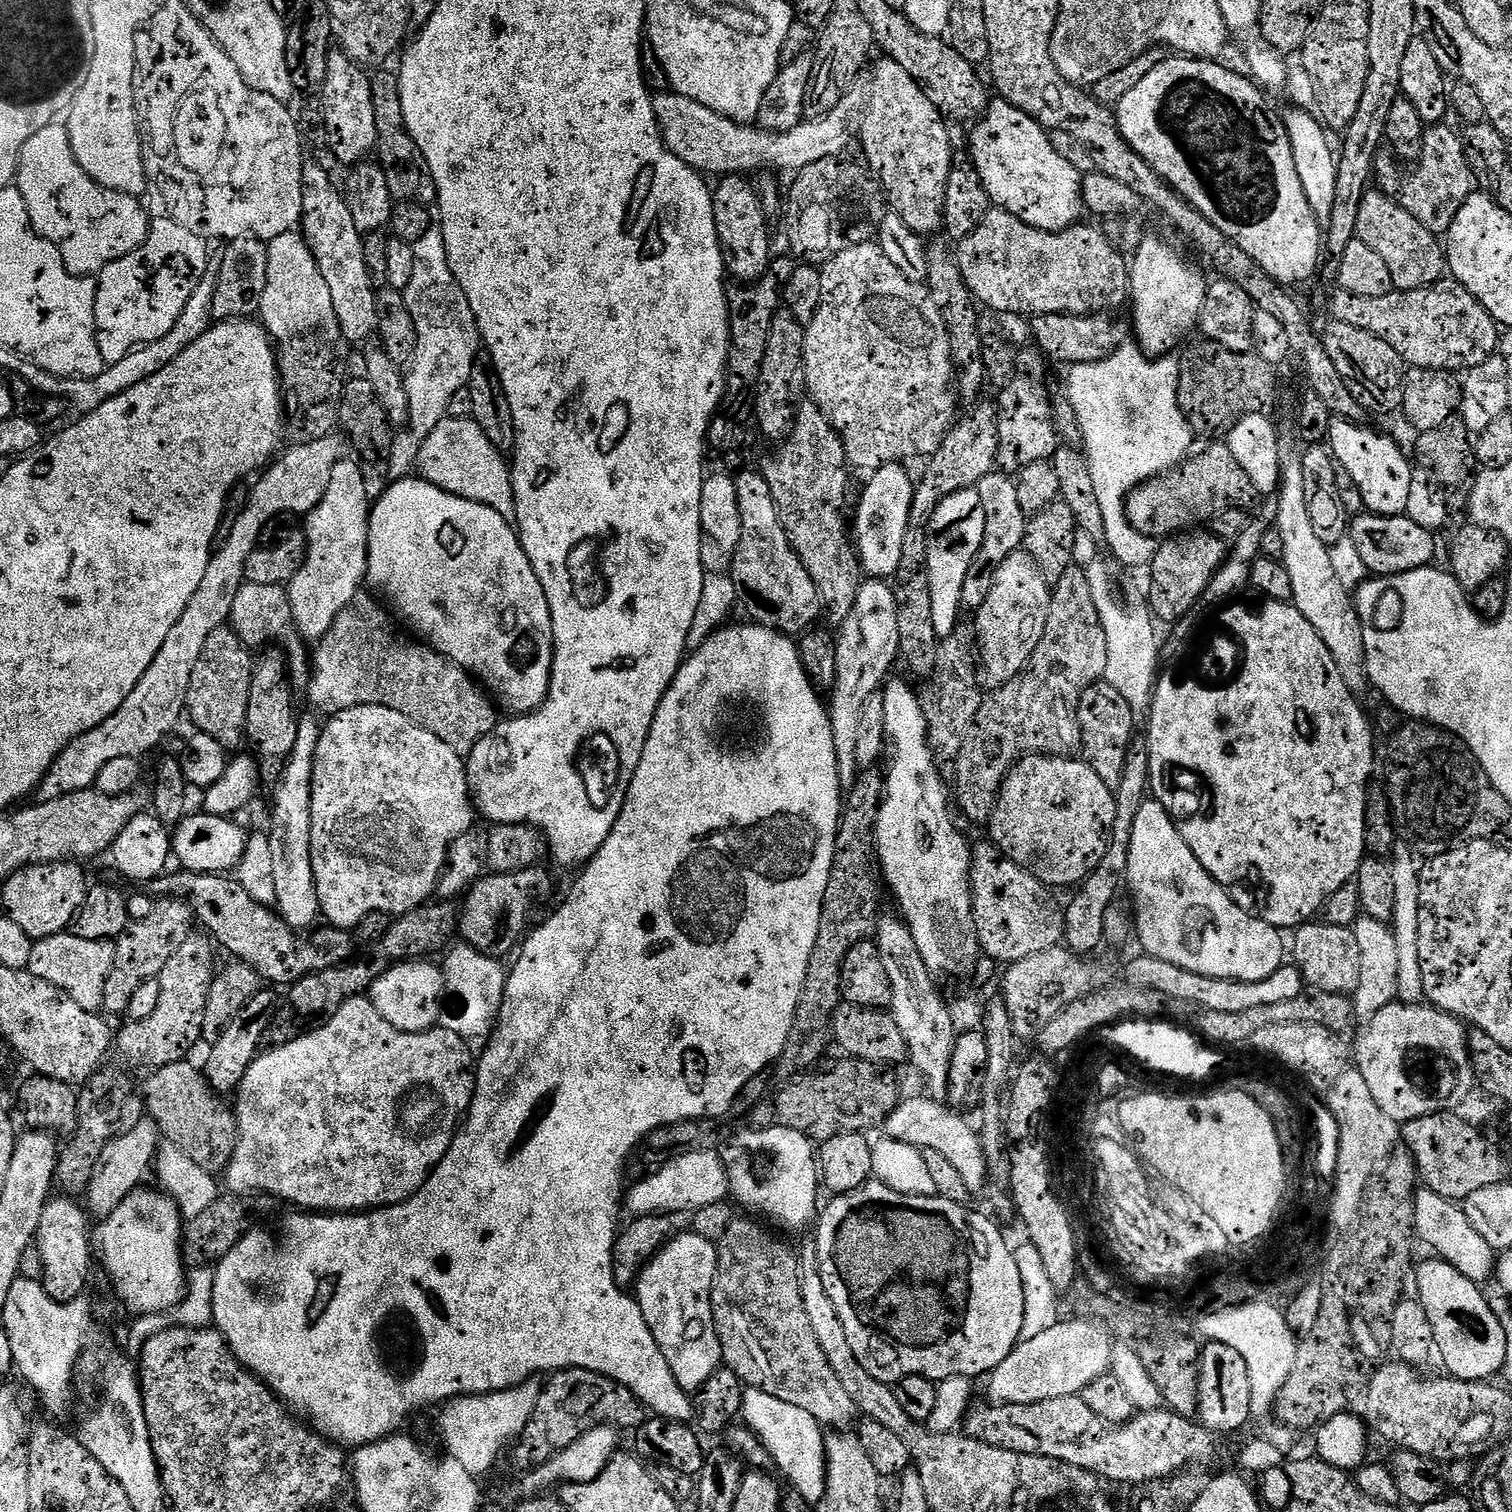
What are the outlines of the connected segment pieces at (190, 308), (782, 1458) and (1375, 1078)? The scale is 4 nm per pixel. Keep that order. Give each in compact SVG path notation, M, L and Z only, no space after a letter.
M200 283L190 296L182 314L180 314L174 328L168 335L158 339L158 341L138 347L126 355L118 363L107 365L100 375L91 377L67 377L64 384L67 384L63 397L69 402L69 405L78 410L77 413L87 414L97 409L98 406L104 405L110 398L116 397L120 393L137 385L138 382L152 377L160 369L174 360L182 352L189 348L190 345L197 341L202 334L208 332L213 323L213 294L207 283Z
M747 1389L743 1393L741 1417L743 1423L761 1441L769 1452L773 1465L790 1480L790 1486L802 1495L810 1505L819 1505L825 1496L825 1482L827 1480L827 1460L825 1458L825 1433L822 1434L822 1426L812 1415L807 1415L796 1406L783 1402L780 1398L774 1398L764 1391Z
M1393 1002L1387 1004L1382 1006L1382 1010L1378 1010L1378 1014L1370 1017L1363 1027L1364 1029L1356 1036L1354 1064L1367 1083L1376 1106L1380 1108L1386 1118L1388 1117L1388 1104L1392 1104L1392 1100L1396 1100L1396 1076L1400 1076L1400 1064L1404 1064L1404 1048L1416 1048L1416 1044L1420 1044L1420 1048L1456 1048L1456 1064L1467 1068L1472 1066L1472 1059L1468 1056L1468 1037L1465 1025L1449 1012L1442 1012L1427 1003Z

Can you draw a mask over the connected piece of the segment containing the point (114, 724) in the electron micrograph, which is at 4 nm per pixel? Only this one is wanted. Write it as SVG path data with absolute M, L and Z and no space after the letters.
M335 435L323 436L322 439L309 444L289 447L289 452L275 461L276 473L273 476L259 477L261 480L253 486L252 493L244 504L244 513L235 520L226 542L222 542L213 553L197 593L167 634L162 650L155 656L146 674L139 679L138 685L127 695L114 715L73 740L62 755L57 757L52 774L44 777L43 783L36 791L39 801L50 801L66 793L85 791L95 783L102 767L84 766L84 740L96 740L96 744L99 745L96 750L102 749L106 752L106 762L124 757L136 760L152 751L175 726L179 716L185 711L190 678L194 666L204 654L206 638L214 629L223 627L231 619L238 590L245 583L244 563L254 550L255 544L252 543L259 538L260 531L275 516L280 516L283 512L296 511L307 514L319 506L326 494L326 486L330 486L330 474L342 458L340 444L336 439Z

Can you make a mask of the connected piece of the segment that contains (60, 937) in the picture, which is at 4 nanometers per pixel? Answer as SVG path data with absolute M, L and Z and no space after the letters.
M63 932L33 943L27 971L70 994L87 1012L97 1013L103 1007L104 986L114 964L115 948L113 941L78 938Z

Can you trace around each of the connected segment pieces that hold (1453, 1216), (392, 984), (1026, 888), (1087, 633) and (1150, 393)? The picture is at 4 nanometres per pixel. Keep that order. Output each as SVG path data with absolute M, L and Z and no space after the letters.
M1427 1190L1421 1191L1414 1203L1414 1232L1419 1243L1421 1240L1426 1247L1433 1248L1436 1251L1433 1253L1450 1266L1454 1266L1458 1274L1466 1274L1466 1278L1470 1278L1475 1284L1483 1285L1484 1279L1493 1275L1498 1256L1482 1235L1471 1226L1463 1207L1455 1200L1447 1200Z
M432 962L393 964L372 983L370 999L374 1010L378 1010L390 1026L403 1032L427 1032L437 1027L446 1004L443 971Z
M980 842L974 857L974 902L972 903L972 923L976 926L976 937L981 953L992 960L1001 960L1009 966L1028 955L1050 950L1064 939L1064 912L1051 891L1041 880L1035 880L1022 866L1007 860L1000 849L991 842Z
M1069 566L1061 576L1055 577L1052 588L1050 614L1046 622L1046 630L1042 634L1042 642L1034 650L1023 672L1013 680L1001 683L996 693L985 699L978 710L975 727L967 739L967 743L956 757L956 778L954 785L963 794L963 801L959 809L967 809L979 826L987 825L992 816L992 809L1000 791L1001 781L976 781L976 768L984 772L988 768L988 752L996 756L1004 756L1005 765L1011 766L1021 759L1022 754L1039 754L1041 756L1067 757L1072 747L1080 744L1080 727L1076 725L1076 707L1080 695L1097 679L1103 664L1106 662L1106 635L1103 634L1102 624L1099 622L1097 607L1094 606L1093 595L1090 590L1088 573L1082 567Z
M1124 342L1104 360L1073 364L1067 372L1066 400L1076 415L1076 427L1080 429L1082 451L1088 458L1090 478L1094 478L1094 490L1098 490L1098 498L1104 501L1103 512L1108 512L1108 520L1119 525L1129 492L1170 471L1192 451L1194 433L1178 398L1179 359L1171 355L1159 358L1146 356L1135 343Z

